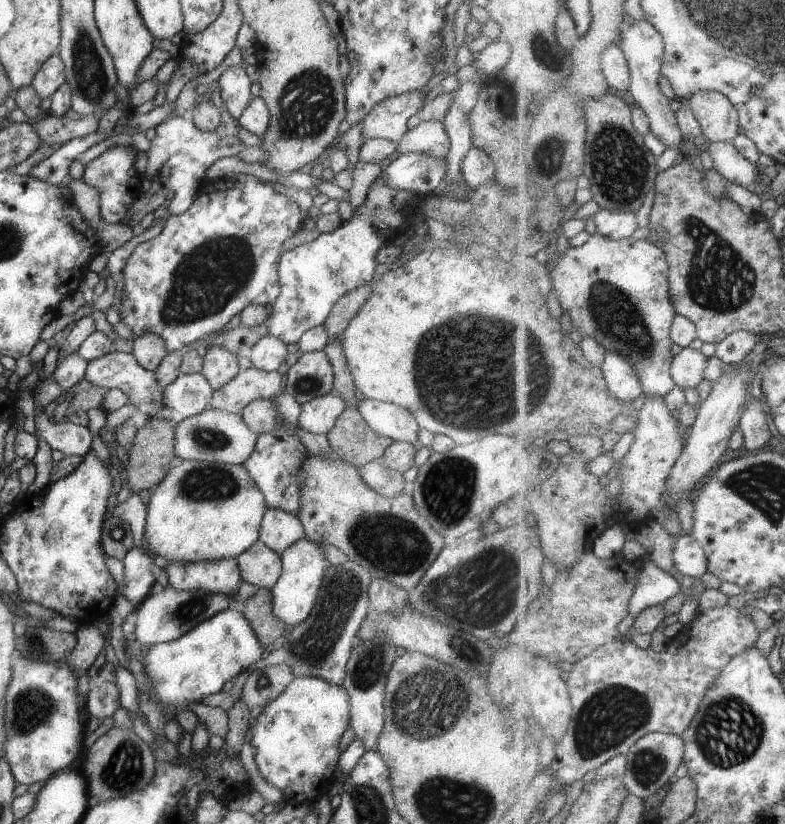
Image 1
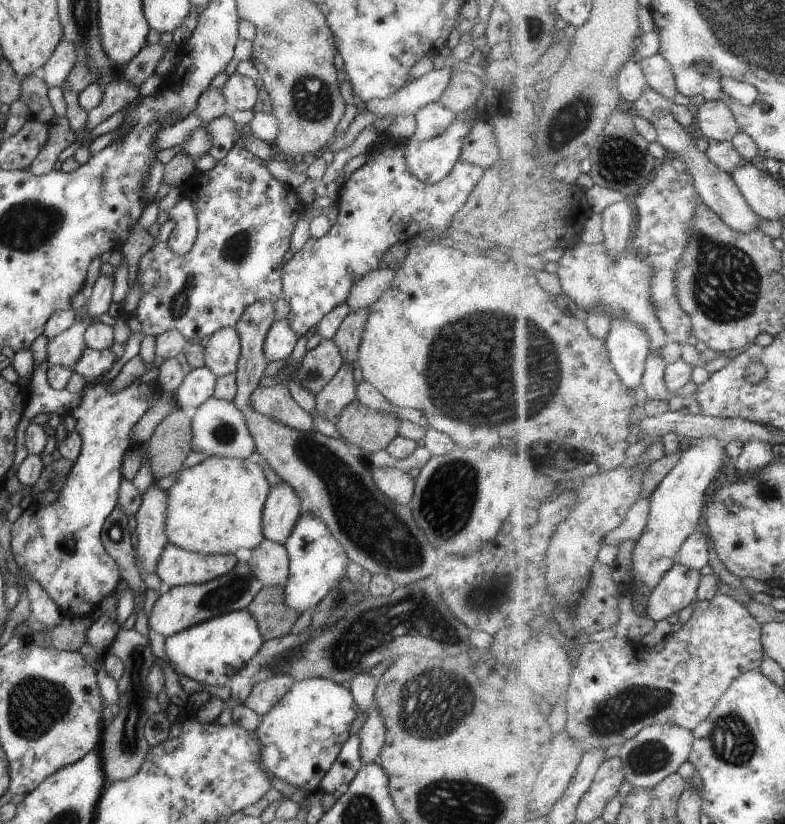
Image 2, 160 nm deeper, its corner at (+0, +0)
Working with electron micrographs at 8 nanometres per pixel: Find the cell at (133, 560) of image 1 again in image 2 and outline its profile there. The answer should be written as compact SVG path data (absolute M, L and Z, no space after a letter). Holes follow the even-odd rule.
M153 483L141 495L141 504L135 512L137 548L134 551L135 568L139 572L153 573L159 554L166 546L167 538L163 532L165 520L165 491Z

